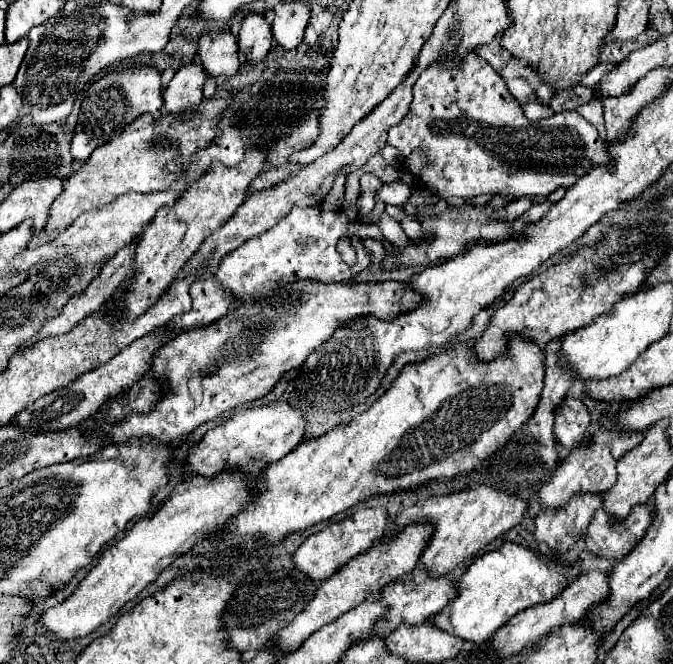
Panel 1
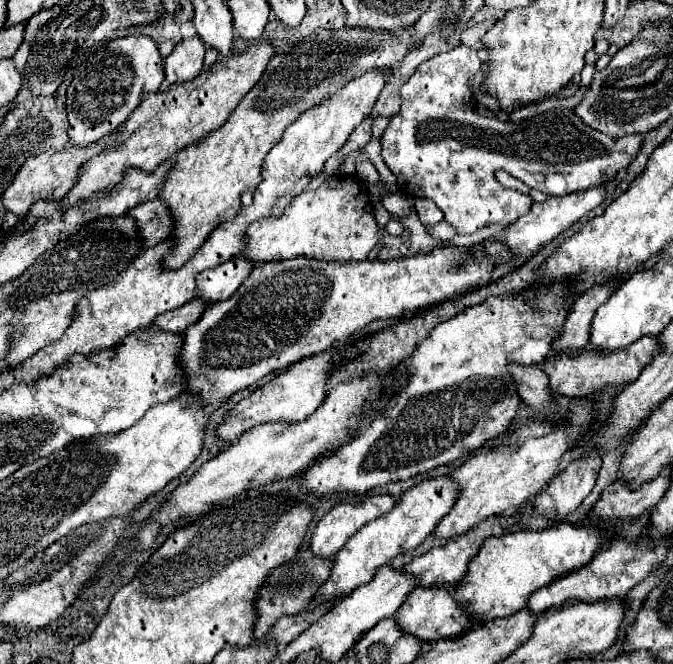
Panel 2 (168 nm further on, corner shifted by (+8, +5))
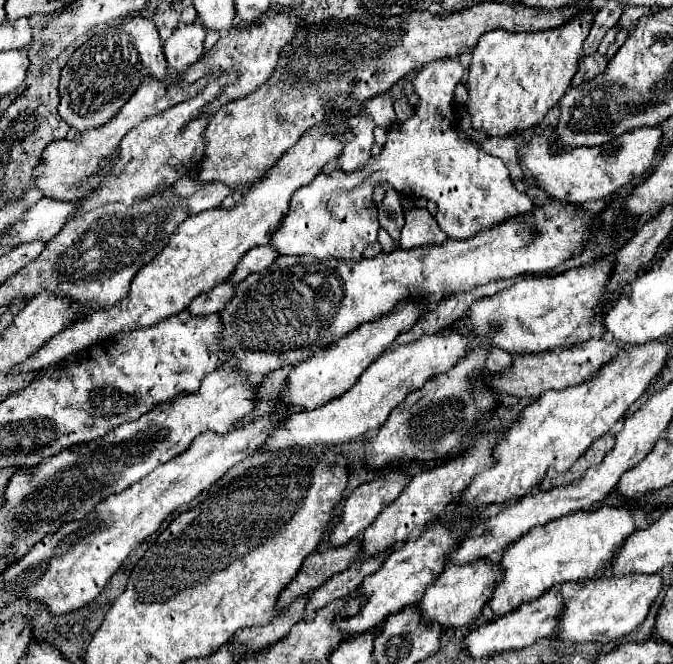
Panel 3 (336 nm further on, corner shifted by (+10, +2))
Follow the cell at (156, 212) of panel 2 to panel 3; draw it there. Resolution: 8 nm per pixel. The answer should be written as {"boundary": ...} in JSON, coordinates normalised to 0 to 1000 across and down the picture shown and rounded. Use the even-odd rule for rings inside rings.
{"boundary":[[[272,267],[256,280],[257,294],[263,300],[278,298],[281,324],[293,324],[305,315],[325,312],[337,294],[343,294],[340,285],[328,276],[296,276],[287,273],[287,267]]]}

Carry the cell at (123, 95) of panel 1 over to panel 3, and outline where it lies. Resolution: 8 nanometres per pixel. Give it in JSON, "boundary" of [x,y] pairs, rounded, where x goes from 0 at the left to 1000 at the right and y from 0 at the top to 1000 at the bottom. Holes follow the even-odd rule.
{"boundary":[[[212,26],[183,29],[177,38],[132,53],[94,101],[88,125],[88,173],[117,200],[159,188],[221,113],[242,119],[245,107],[248,95],[230,35]]]}

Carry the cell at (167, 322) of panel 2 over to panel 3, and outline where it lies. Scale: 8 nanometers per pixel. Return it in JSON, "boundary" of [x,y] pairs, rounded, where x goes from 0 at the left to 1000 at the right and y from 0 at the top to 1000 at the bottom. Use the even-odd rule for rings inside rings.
{"boundary":[[[328,426],[328,429],[316,432],[314,438],[293,444],[293,447],[281,456],[278,468],[281,468],[284,474],[293,474],[293,477],[296,477],[296,474],[325,471],[328,462],[334,462],[334,456],[346,447],[346,438],[349,438],[349,432],[340,432],[340,426]]]}

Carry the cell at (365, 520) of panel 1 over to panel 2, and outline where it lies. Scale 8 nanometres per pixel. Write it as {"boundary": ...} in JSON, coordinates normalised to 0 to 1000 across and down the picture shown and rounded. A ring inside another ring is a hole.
{"boundary":[[[554,744],[536,756],[504,756],[474,783],[462,810],[462,828],[477,840],[492,840],[536,792],[578,771],[584,762],[587,753],[578,744]]]}

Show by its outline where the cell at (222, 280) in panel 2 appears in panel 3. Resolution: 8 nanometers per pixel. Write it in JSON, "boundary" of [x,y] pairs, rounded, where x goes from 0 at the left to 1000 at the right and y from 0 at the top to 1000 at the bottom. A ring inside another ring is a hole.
{"boundary":[[[388,369],[388,372],[376,372],[367,384],[361,384],[361,390],[355,393],[352,405],[346,408],[346,414],[337,420],[343,429],[358,426],[361,420],[367,420],[373,411],[385,411],[394,408],[406,393],[412,390],[412,381],[403,375],[403,369]]]}

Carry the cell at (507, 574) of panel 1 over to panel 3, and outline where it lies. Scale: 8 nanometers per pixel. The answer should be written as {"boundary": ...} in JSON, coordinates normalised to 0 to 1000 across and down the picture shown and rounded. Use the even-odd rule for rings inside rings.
{"boundary":[[[890,764],[884,770],[857,770],[837,776],[813,791],[786,797],[774,812],[750,824],[744,845],[738,848],[747,860],[747,872],[738,878],[736,893],[727,905],[736,929],[765,920],[774,908],[801,902],[822,881],[842,875],[881,872],[896,860],[917,833],[917,824],[947,797],[961,794],[961,776],[952,767],[938,764]]]}

